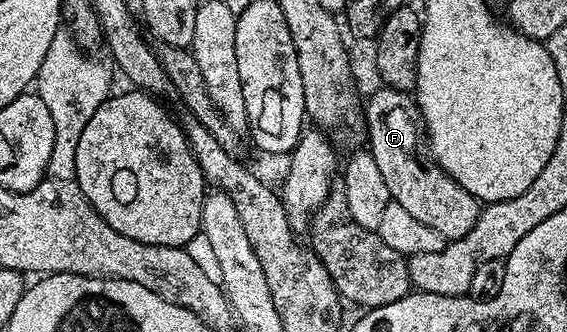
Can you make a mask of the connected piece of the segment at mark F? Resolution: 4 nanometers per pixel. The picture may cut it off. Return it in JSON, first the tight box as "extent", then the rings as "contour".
{"extent":[363,87,482,242],"contour":[[[381,87],[378,90],[378,93],[371,94],[364,102],[363,133],[369,136],[367,151],[375,159],[379,172],[383,174],[383,183],[387,183],[391,200],[399,203],[399,207],[404,207],[414,219],[419,219],[419,223],[439,231],[439,235],[443,235],[446,242],[467,235],[467,231],[475,227],[477,216],[481,214],[482,202],[463,187],[459,187],[459,183],[455,183],[455,179],[444,173],[433,160],[433,154],[429,152],[426,138],[423,136],[421,110],[417,108],[416,100],[409,93],[400,93],[388,87]]]}

